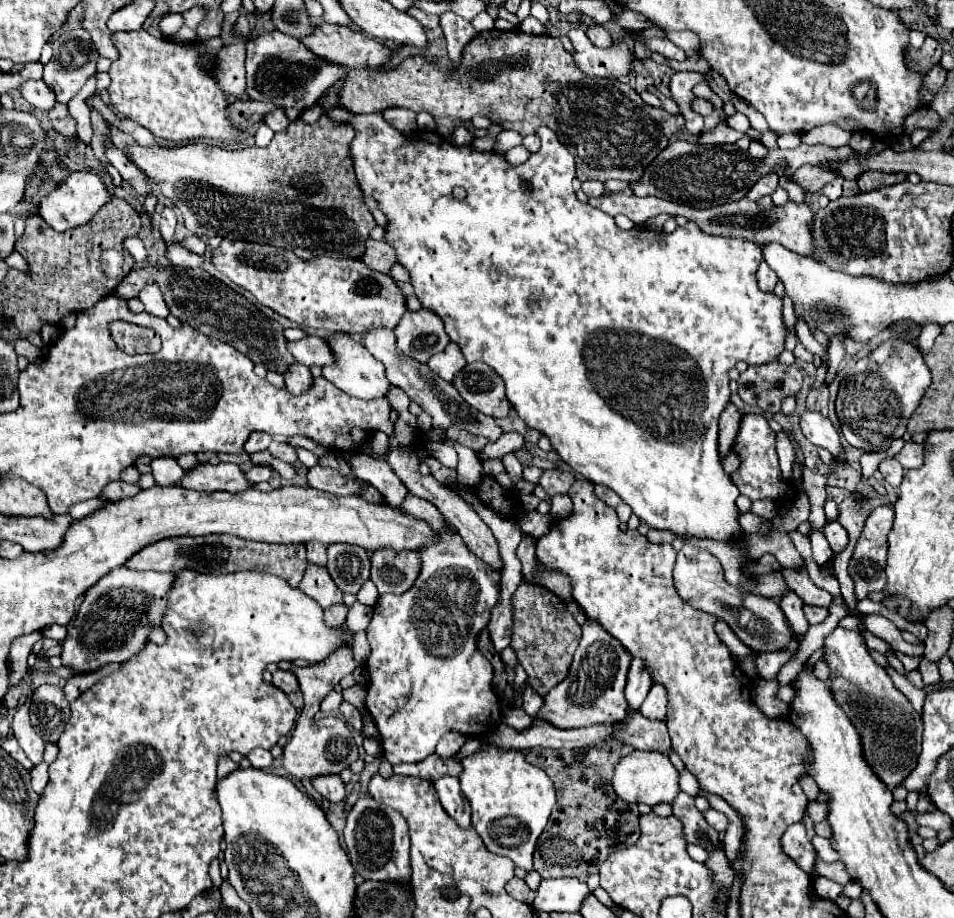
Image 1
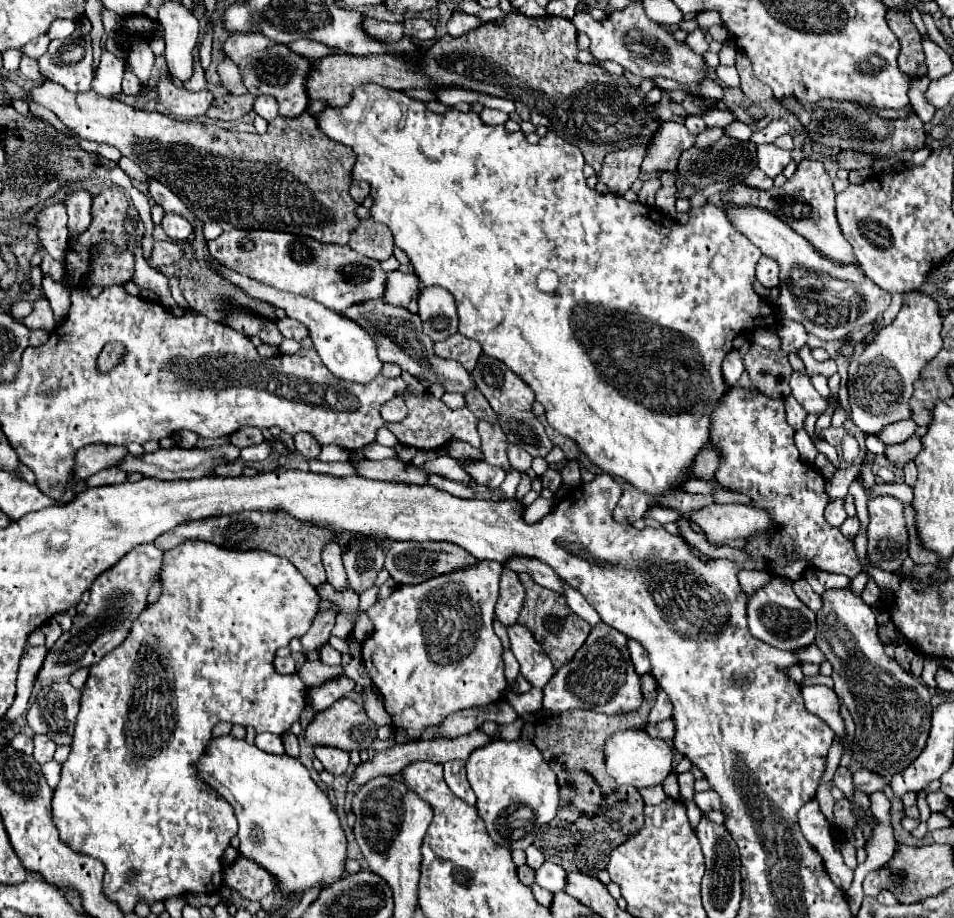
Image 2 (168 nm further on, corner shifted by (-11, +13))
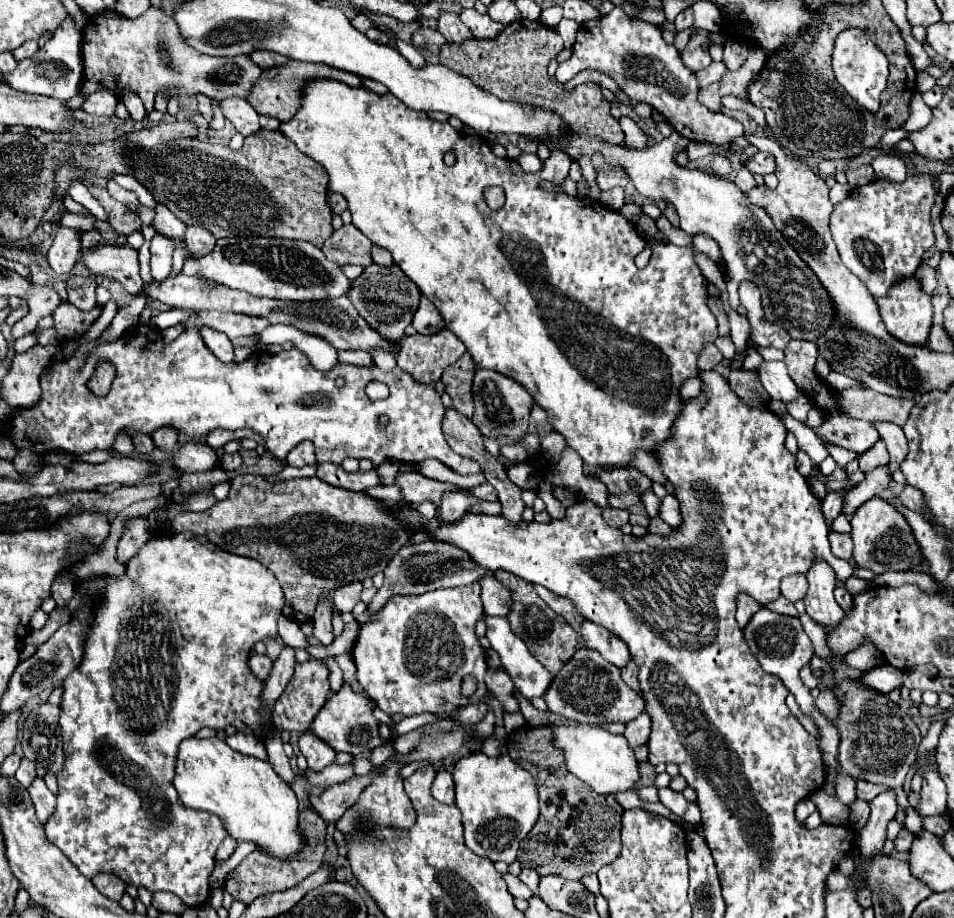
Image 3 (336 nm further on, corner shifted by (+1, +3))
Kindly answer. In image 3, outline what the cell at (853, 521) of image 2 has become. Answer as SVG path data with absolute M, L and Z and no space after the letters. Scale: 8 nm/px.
M832 533L830 535L830 545L832 545L832 553L838 559L844 559L844 561L850 561L852 559L852 537L850 535Z

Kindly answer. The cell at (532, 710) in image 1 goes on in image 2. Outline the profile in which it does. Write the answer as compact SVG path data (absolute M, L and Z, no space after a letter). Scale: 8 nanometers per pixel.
M512 625L508 629L512 653L516 655L520 663L520 673L526 677L526 681L532 687L544 689L544 685L554 675L554 667L550 663L550 657L544 653L544 649L534 641L532 633L522 625Z

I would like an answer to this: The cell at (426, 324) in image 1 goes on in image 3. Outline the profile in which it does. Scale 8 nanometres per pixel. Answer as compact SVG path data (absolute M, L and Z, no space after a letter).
M426 297L420 299L420 307L414 315L412 327L422 335L438 333L444 327L444 319L442 319L442 315L438 313L438 309L434 307L434 303L430 299L426 299Z

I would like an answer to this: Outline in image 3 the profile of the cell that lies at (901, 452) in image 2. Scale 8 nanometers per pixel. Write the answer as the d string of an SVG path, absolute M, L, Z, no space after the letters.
M878 467L870 473L866 473L864 481L860 481L856 487L852 487L846 497L844 497L844 505L842 505L842 513L844 515L852 515L864 501L880 495L890 483L890 475L888 475L888 467Z

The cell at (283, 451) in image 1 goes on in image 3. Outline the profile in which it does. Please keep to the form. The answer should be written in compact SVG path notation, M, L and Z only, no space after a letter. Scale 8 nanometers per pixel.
M302 441L298 447L294 447L288 453L288 465L292 467L306 467L306 465L316 465L316 455L314 455L314 445L310 441Z

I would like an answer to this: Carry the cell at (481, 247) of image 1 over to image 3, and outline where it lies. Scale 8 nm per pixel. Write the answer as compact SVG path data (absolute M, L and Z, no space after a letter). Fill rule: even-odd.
M308 79L306 87L302 87L302 105L298 113L286 121L280 123L280 131L308 157L312 157L316 163L320 163L328 173L328 189L344 195L348 201L348 211L352 213L352 223L368 235L368 239L374 245L380 245L388 249L394 257L394 263L402 267L406 277L410 277L424 297L432 299L432 303L438 307L440 315L446 321L446 327L462 339L472 359L478 363L478 367L494 369L498 373L504 373L518 383L522 383L532 395L536 405L544 407L548 411L548 421L552 427L564 435L566 445L576 449L586 465L598 469L598 467L626 467L630 465L632 451L642 449L646 453L654 453L654 447L658 443L664 443L666 437L670 437L672 423L678 417L678 411L682 409L682 399L678 395L678 389L684 379L698 377L700 369L696 365L698 351L704 343L714 343L718 337L718 323L712 311L706 305L708 297L708 281L700 273L700 267L694 263L694 253L702 251L712 261L722 261L722 255L718 251L718 245L706 237L696 235L690 247L676 247L672 243L654 245L652 257L644 269L638 269L634 265L634 257L646 247L646 241L638 235L634 225L626 221L618 211L606 209L602 203L592 201L588 197L570 197L562 191L544 191L540 189L540 181L550 181L554 185L560 185L564 177L568 175L570 159L562 153L552 153L550 159L544 161L544 167L540 173L524 173L520 165L514 159L500 159L492 153L486 139L478 135L466 135L458 133L450 123L438 123L428 119L424 111L414 111L406 107L400 99L396 99L392 93L376 95L374 91L366 87L350 87L346 83L340 83L336 79ZM454 151L456 163L452 167L444 165L444 153ZM498 185L504 189L506 203L502 209L492 211L484 201L484 187Z

